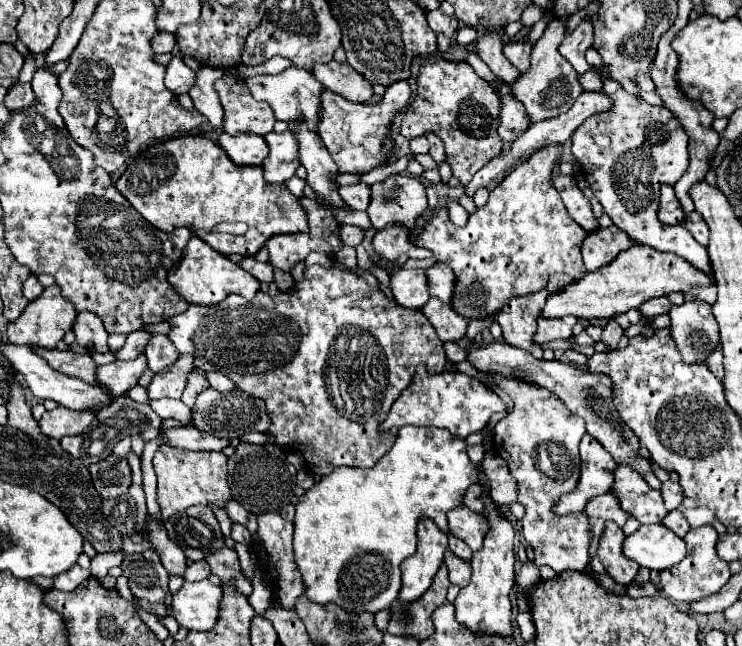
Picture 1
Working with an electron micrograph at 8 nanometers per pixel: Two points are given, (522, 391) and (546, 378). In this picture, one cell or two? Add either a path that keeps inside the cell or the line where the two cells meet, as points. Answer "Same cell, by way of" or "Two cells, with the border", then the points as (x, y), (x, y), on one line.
Two cells, with the border (491, 374), (502, 374), (507, 378), (538, 384), (541, 388), (547, 389), (551, 394), (557, 396), (559, 400), (562, 400), (564, 407), (569, 411)

